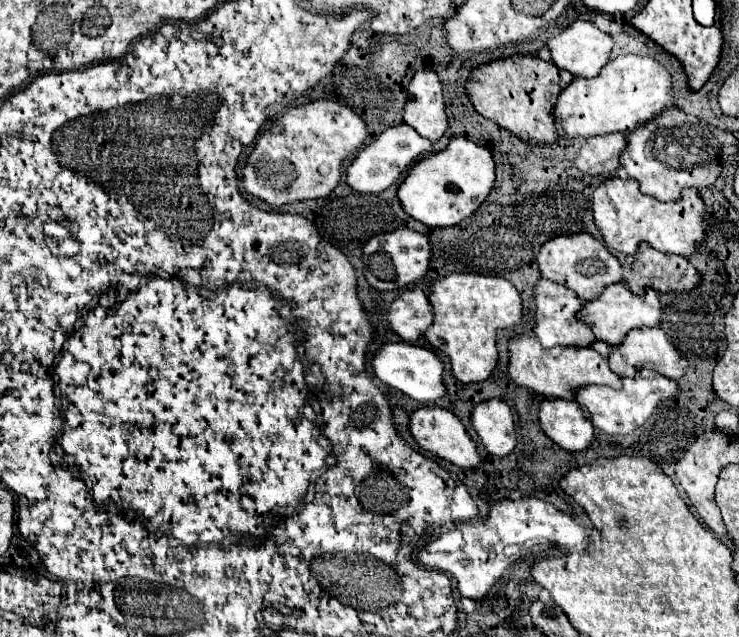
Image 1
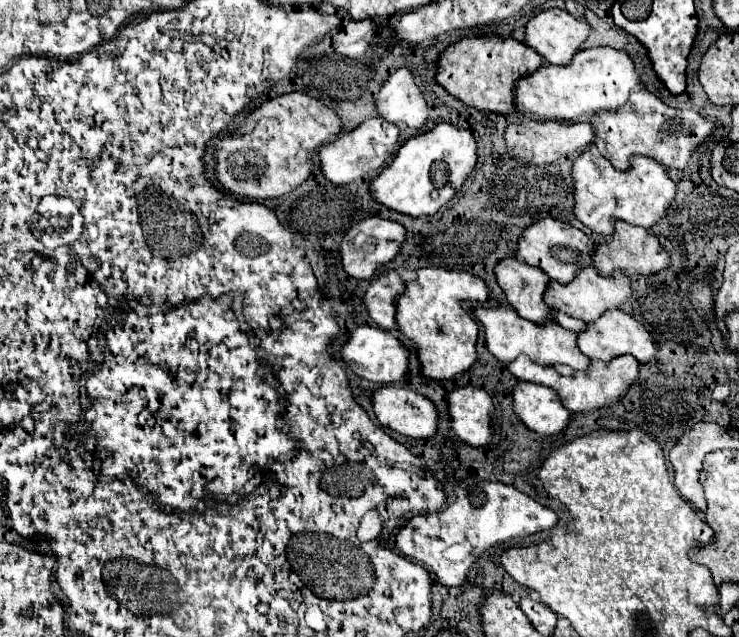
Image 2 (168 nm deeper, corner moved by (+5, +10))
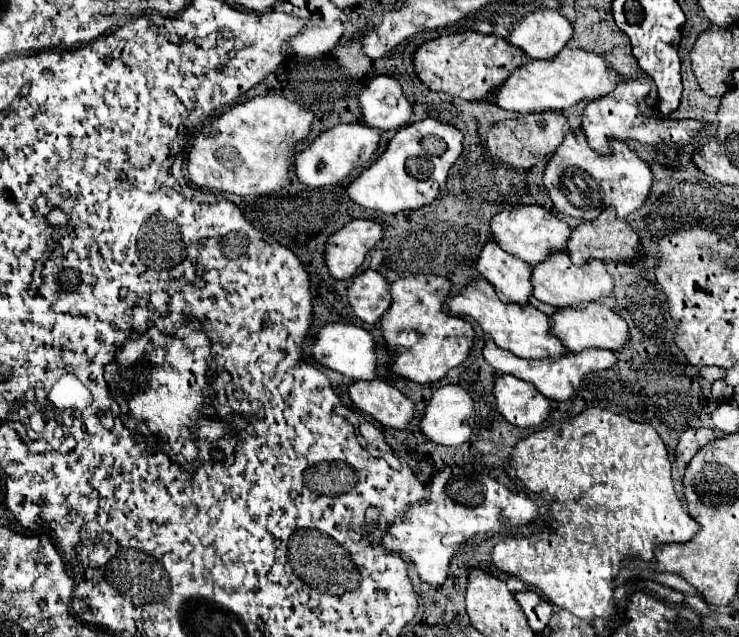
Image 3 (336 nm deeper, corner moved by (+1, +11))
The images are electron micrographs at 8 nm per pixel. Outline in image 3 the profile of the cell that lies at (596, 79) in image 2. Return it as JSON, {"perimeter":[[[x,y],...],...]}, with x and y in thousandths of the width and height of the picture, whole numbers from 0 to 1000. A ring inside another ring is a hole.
{"perimeter":[[[763,74],[747,93],[739,93],[739,96],[720,93],[704,102],[701,108],[696,108],[696,115],[690,115],[690,121],[677,133],[677,140],[666,146],[663,162],[693,177],[769,171],[788,155],[801,159],[815,149],[823,149],[834,137],[836,124],[825,124],[825,118],[820,115],[820,105],[823,99],[806,83]]]}

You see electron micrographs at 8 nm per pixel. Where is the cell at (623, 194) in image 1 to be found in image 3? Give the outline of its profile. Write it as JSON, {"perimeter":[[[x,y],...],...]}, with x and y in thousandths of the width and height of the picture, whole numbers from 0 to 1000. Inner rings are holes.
{"perimeter":[[[769,203],[760,228],[744,246],[736,265],[736,294],[750,319],[750,328],[779,344],[801,347],[817,325],[831,325],[836,344],[847,344],[853,334],[866,328],[882,290],[882,268],[858,237],[842,221],[825,221],[828,240],[812,243],[796,231],[790,209]]]}

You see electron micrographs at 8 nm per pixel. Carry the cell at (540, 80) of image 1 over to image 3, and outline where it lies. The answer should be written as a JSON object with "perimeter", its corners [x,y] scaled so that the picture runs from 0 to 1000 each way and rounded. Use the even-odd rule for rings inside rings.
{"perimeter":[[[628,49],[576,64],[558,86],[560,115],[582,143],[606,146],[633,159],[663,155],[663,146],[671,143],[701,102],[709,102],[709,96],[714,96],[714,89],[685,61],[652,55],[647,49]]]}

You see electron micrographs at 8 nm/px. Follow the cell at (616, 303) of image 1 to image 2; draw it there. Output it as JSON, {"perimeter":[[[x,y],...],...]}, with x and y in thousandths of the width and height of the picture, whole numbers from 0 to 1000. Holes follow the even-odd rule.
{"perimeter":[[[788,421],[771,446],[744,443],[739,455],[739,477],[750,487],[758,487],[774,499],[790,502],[793,509],[812,499],[820,487],[831,487],[855,468],[855,436],[844,427],[831,427],[831,436],[812,433],[804,421]]]}

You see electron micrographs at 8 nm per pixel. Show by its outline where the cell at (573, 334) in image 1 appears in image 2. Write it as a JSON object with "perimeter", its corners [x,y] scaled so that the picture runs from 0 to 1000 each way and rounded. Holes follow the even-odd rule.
{"perimeter":[[[685,405],[671,418],[671,436],[693,484],[712,502],[739,509],[750,502],[750,487],[739,480],[736,458],[744,436],[733,424],[698,405]]]}

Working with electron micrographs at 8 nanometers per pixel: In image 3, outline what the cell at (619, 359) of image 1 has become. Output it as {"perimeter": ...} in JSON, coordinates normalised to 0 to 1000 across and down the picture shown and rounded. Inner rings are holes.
{"perimeter":[[[798,473],[798,479],[774,479],[771,485],[755,485],[752,491],[747,491],[744,523],[755,529],[755,535],[774,554],[785,554],[793,545],[836,551],[836,548],[844,548],[853,529],[847,504],[839,495],[834,495],[828,485],[823,485],[820,479],[812,479],[804,473]]]}

